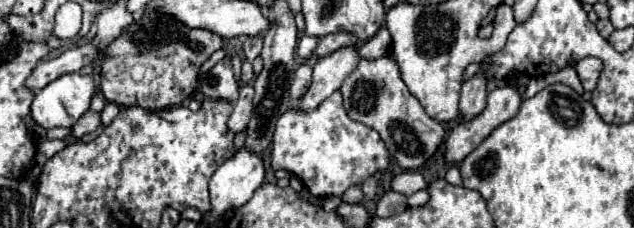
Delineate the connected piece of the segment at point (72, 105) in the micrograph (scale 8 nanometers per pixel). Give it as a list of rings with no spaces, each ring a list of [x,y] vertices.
[[[62,75],[36,91],[30,105],[30,117],[42,129],[72,127],[80,115],[90,109],[94,95],[94,79],[90,75]]]

